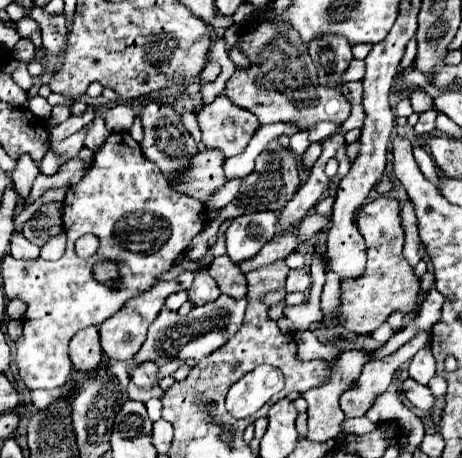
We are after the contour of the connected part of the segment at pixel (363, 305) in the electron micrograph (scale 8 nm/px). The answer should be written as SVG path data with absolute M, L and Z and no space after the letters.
M381 195L361 207L356 223L367 243L367 267L363 277L341 280L341 325L353 333L373 333L393 311L401 311L407 319L413 319L421 303L421 281L401 253L403 228L400 204L393 197Z

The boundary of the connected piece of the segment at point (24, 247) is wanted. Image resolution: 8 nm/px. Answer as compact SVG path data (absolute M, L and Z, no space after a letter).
M15 231L11 237L11 255L15 259L35 259L35 257L39 257L39 247L33 245L31 241L27 241L23 237L23 233Z

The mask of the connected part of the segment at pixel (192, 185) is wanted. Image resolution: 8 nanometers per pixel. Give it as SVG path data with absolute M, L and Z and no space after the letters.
M199 149L195 161L191 161L191 169L183 181L171 181L171 185L189 197L205 203L215 191L219 191L227 177L223 173L223 155L217 149Z

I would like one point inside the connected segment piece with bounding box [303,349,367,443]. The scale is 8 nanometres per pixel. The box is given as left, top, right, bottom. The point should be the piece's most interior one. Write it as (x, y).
(325, 416)

